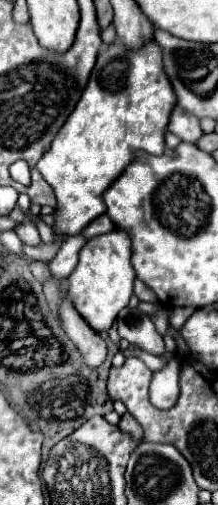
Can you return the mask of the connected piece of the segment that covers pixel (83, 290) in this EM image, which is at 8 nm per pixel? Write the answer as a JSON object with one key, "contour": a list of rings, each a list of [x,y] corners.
{"contour":[[[113,229],[113,233],[105,233],[101,237],[89,239],[79,251],[79,263],[75,271],[69,275],[69,299],[81,317],[95,329],[107,331],[115,321],[117,313],[127,307],[133,295],[135,269],[131,265],[131,243],[129,235],[123,229]]]}

